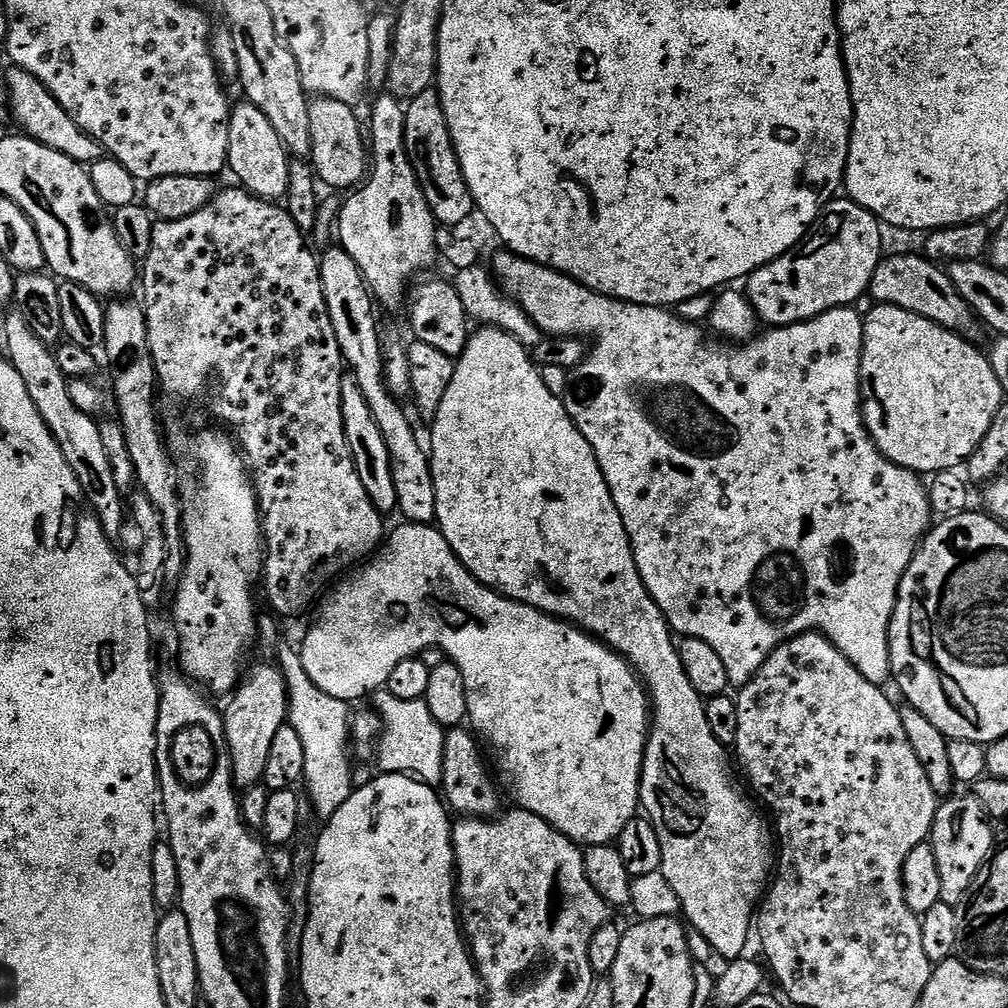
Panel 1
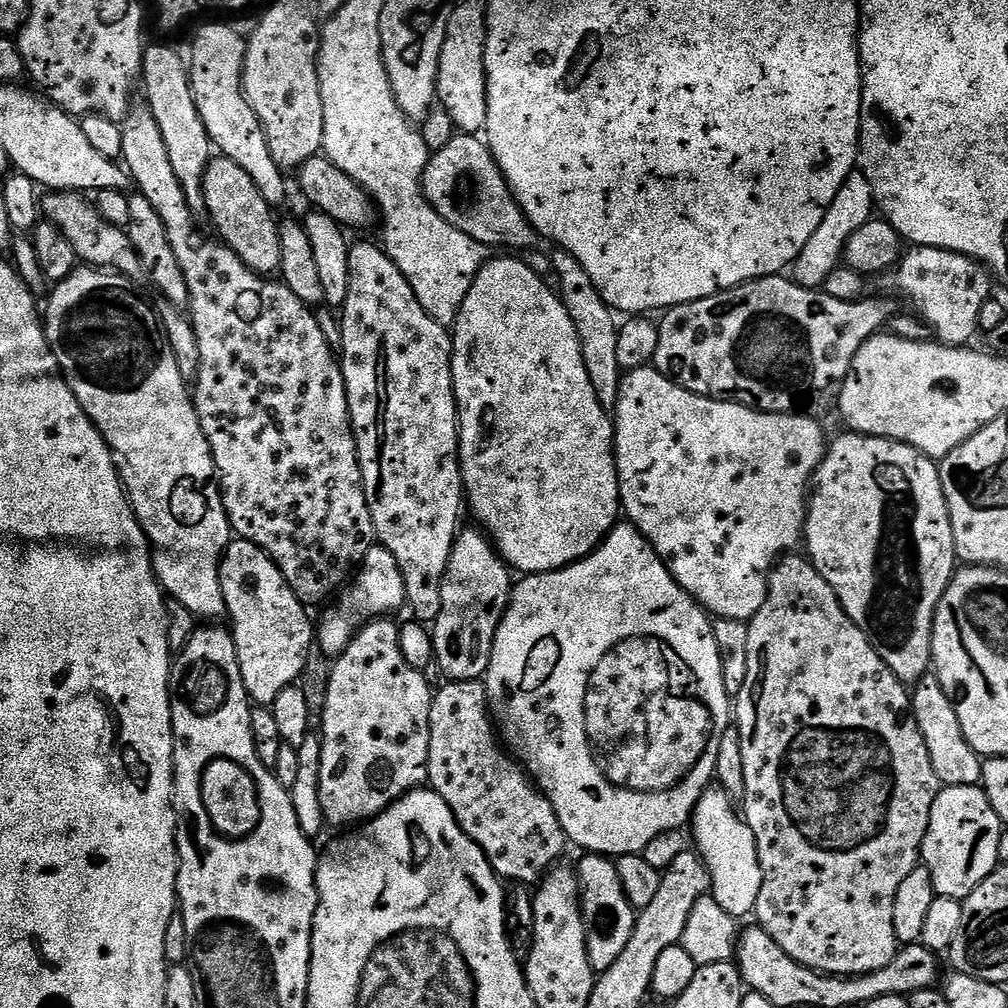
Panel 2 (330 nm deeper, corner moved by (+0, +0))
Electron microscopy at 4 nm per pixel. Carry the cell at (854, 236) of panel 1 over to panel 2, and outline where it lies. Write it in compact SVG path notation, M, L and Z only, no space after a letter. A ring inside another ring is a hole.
M854 170L846 178L842 190L838 190L834 202L826 210L826 218L822 218L822 226L818 226L818 230L810 234L810 242L806 242L802 254L798 254L796 263L791 265L791 279L804 288L819 289L830 274L830 270L841 267L844 247L850 234L854 234L854 230L861 228L867 220L873 219L873 216L874 201L870 182L863 172Z

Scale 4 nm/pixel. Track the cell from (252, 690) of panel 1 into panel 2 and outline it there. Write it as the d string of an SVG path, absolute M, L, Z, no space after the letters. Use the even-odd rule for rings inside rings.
M233 539L220 563L222 598L228 607L227 619L232 619L230 631L238 654L238 666L242 670L242 682L248 691L248 699L256 706L270 706L282 694L293 687L303 674L314 648L314 624L308 617L309 609L290 590L280 567L254 542Z

